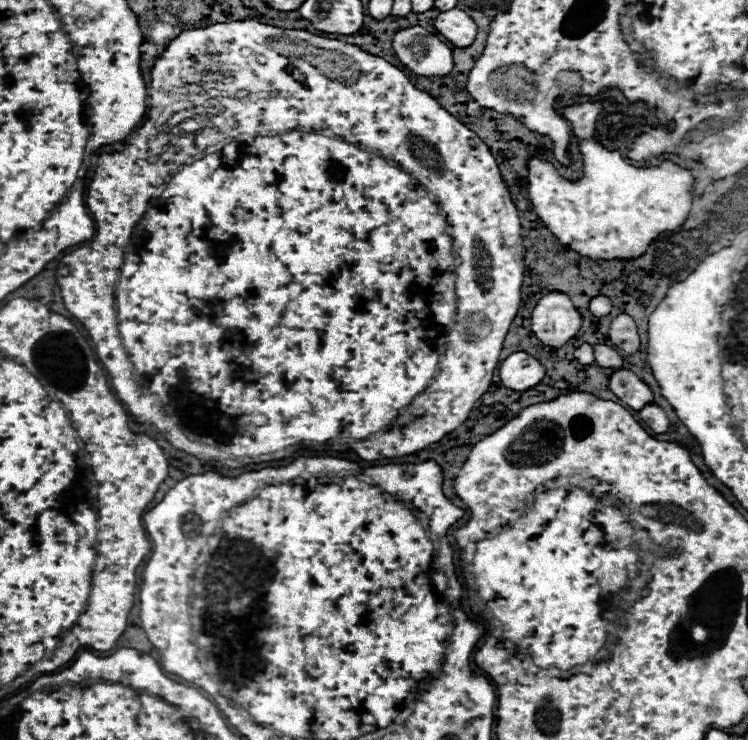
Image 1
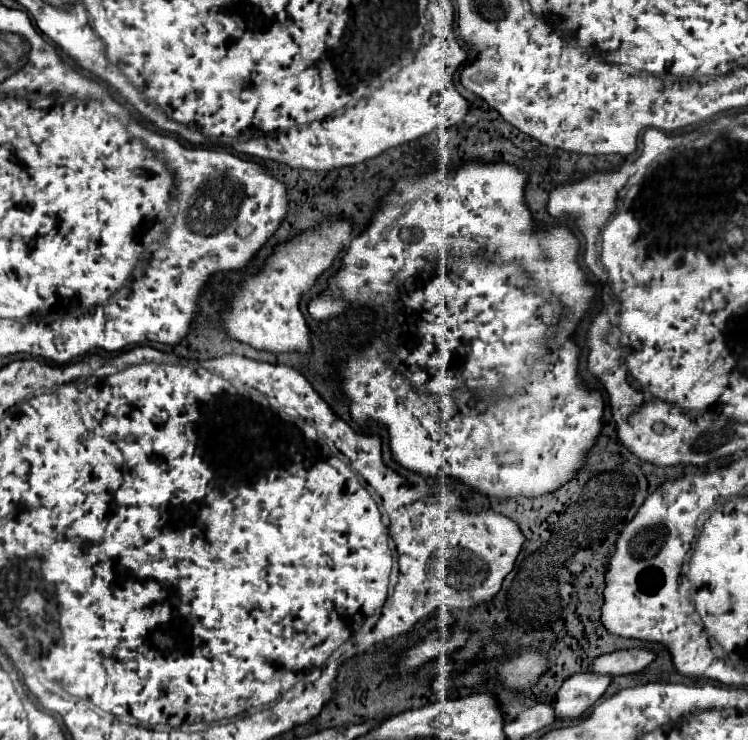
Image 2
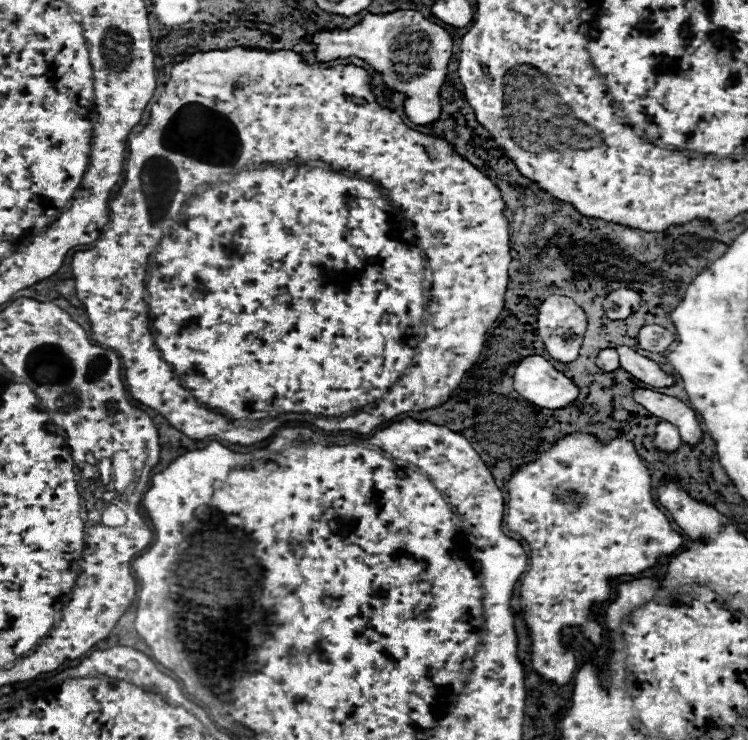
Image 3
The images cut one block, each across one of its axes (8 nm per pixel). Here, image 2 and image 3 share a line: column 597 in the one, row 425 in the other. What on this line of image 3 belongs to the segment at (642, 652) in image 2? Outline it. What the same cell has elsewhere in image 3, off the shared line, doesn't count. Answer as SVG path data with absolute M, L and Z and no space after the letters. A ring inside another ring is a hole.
M660 422L656 426L656 448L662 452L676 452L682 446L682 438L676 430L676 426L672 426L670 422Z

